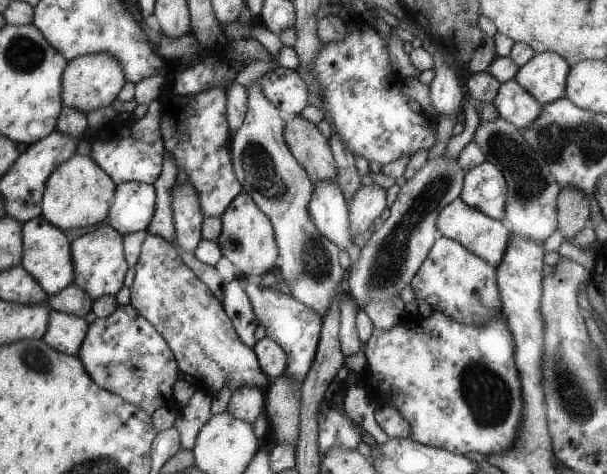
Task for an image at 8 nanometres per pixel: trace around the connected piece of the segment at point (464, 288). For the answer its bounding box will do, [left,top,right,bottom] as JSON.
[409,236,502,326]

